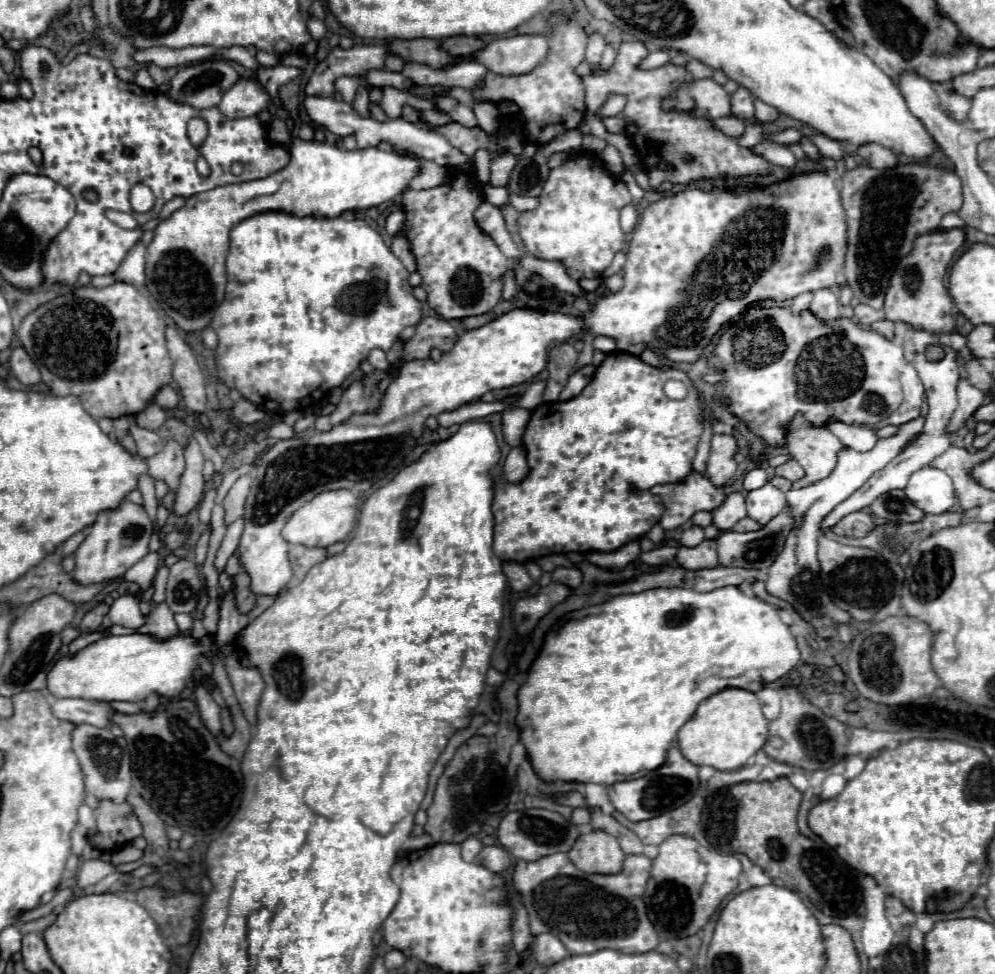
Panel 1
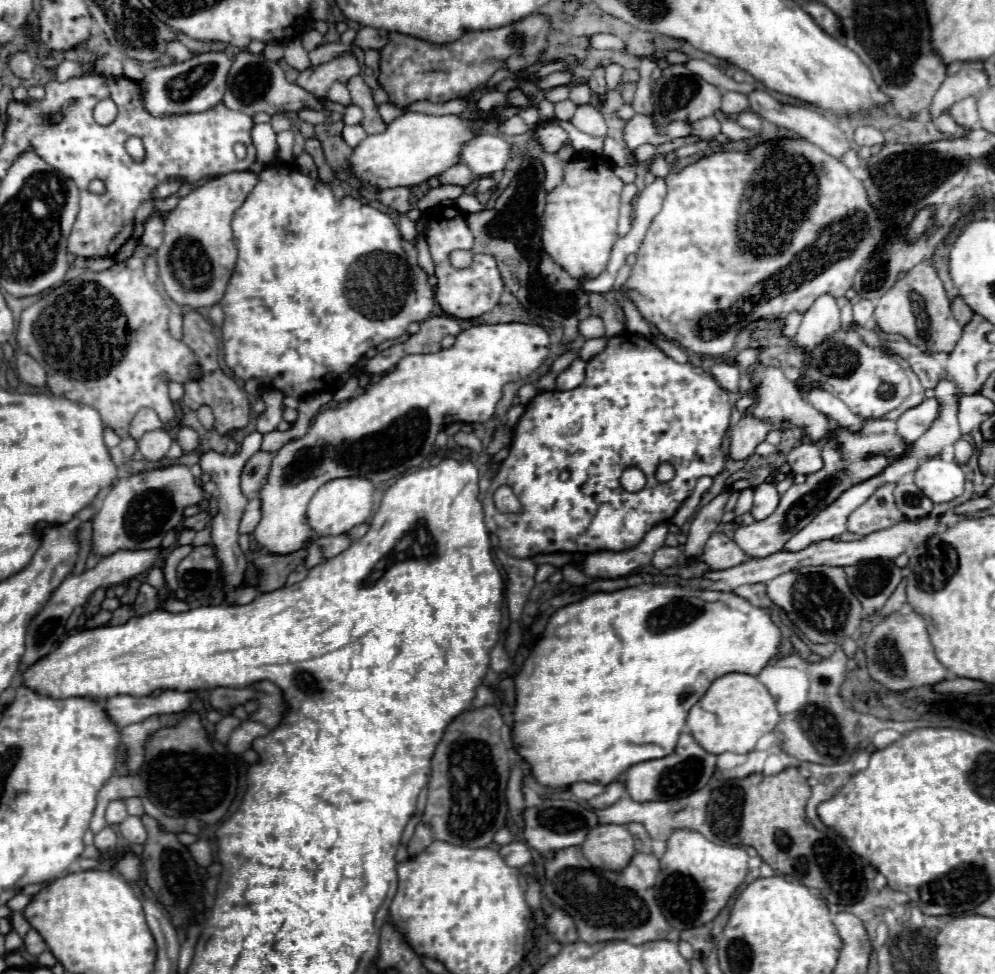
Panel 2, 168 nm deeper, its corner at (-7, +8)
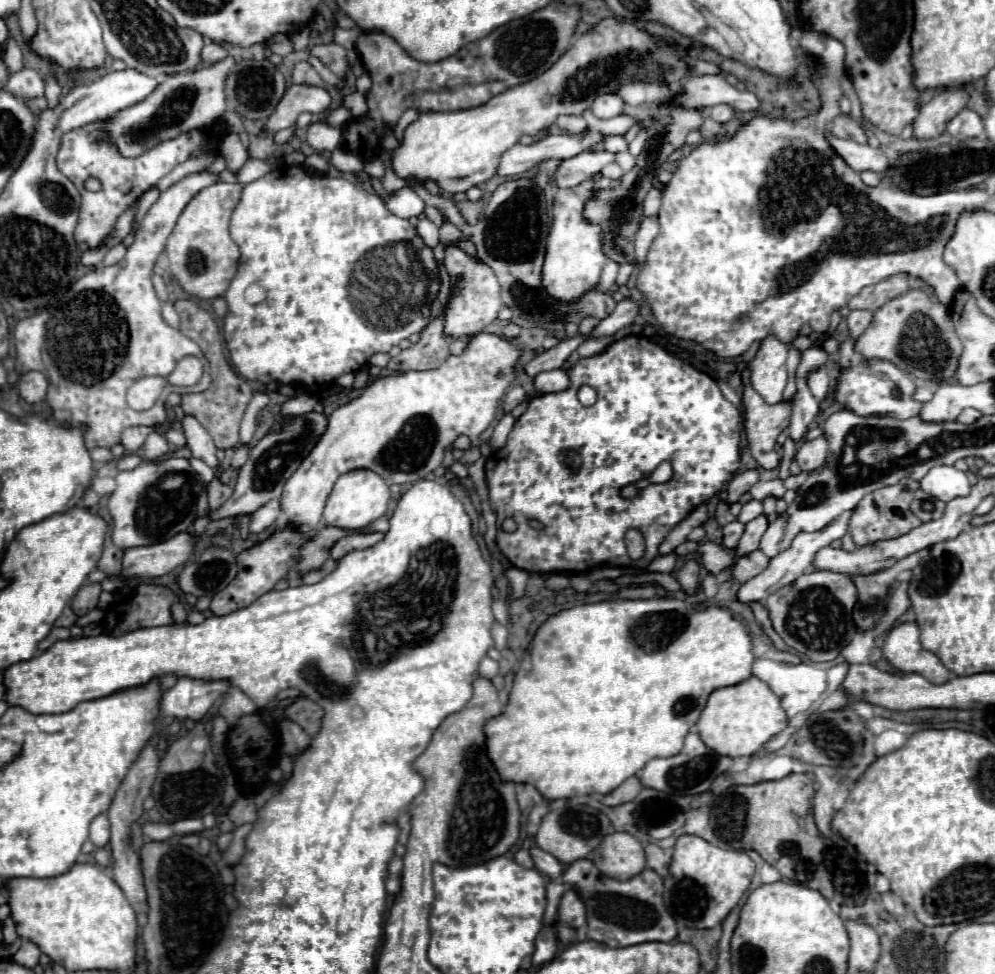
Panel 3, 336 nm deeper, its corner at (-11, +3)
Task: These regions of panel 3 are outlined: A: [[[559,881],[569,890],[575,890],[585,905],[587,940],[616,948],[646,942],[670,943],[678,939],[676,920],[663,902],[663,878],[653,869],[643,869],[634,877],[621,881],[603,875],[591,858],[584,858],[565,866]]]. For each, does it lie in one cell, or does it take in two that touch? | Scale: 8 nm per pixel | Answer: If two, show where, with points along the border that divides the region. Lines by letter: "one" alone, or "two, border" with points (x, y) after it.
A: one

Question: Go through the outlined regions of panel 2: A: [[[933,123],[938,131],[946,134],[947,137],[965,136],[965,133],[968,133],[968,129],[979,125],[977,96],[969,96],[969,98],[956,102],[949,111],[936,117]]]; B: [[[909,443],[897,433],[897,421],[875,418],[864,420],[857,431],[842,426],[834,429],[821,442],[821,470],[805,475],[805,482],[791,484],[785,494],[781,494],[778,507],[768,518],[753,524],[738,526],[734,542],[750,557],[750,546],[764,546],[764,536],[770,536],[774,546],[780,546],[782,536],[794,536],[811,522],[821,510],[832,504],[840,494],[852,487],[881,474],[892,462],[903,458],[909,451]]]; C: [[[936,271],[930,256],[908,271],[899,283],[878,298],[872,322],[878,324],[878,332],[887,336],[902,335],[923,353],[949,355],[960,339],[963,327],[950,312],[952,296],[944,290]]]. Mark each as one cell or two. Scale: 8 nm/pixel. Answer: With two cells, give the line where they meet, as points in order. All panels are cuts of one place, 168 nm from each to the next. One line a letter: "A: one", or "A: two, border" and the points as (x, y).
A: two, border (949, 111), (948, 114), (967, 129)
B: one
C: one

